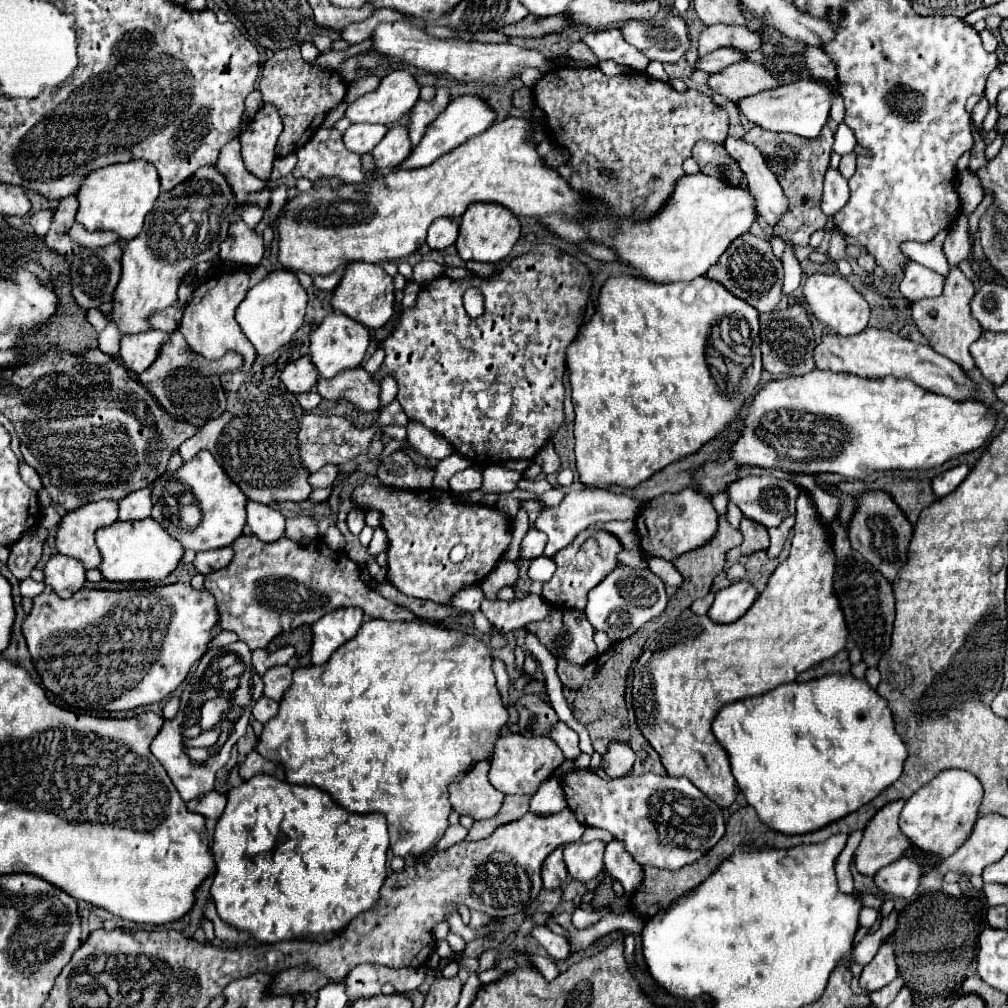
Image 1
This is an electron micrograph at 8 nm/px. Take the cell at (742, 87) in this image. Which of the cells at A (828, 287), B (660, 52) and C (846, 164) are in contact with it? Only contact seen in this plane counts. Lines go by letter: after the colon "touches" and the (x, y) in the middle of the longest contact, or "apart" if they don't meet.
A: apart
B: apart
C: apart

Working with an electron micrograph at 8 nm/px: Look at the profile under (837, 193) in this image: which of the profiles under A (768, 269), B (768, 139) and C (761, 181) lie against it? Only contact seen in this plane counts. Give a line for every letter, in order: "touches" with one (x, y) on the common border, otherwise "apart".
A: apart
B: touches (822, 194)
C: apart

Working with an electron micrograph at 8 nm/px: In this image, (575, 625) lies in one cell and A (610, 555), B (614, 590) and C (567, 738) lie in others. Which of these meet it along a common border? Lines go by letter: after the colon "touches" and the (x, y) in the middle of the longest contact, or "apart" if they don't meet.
A: touches (574, 608)
B: touches (588, 621)
C: apart

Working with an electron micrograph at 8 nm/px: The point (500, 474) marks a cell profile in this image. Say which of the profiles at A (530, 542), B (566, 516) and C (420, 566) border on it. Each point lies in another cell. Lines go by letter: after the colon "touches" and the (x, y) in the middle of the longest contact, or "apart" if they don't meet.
A: apart
B: apart
C: touches (467, 500)

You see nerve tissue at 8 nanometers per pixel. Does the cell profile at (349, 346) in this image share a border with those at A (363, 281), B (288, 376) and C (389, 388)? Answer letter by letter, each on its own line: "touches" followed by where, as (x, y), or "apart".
A: touches (353, 319)
B: touches (313, 364)
C: apart

